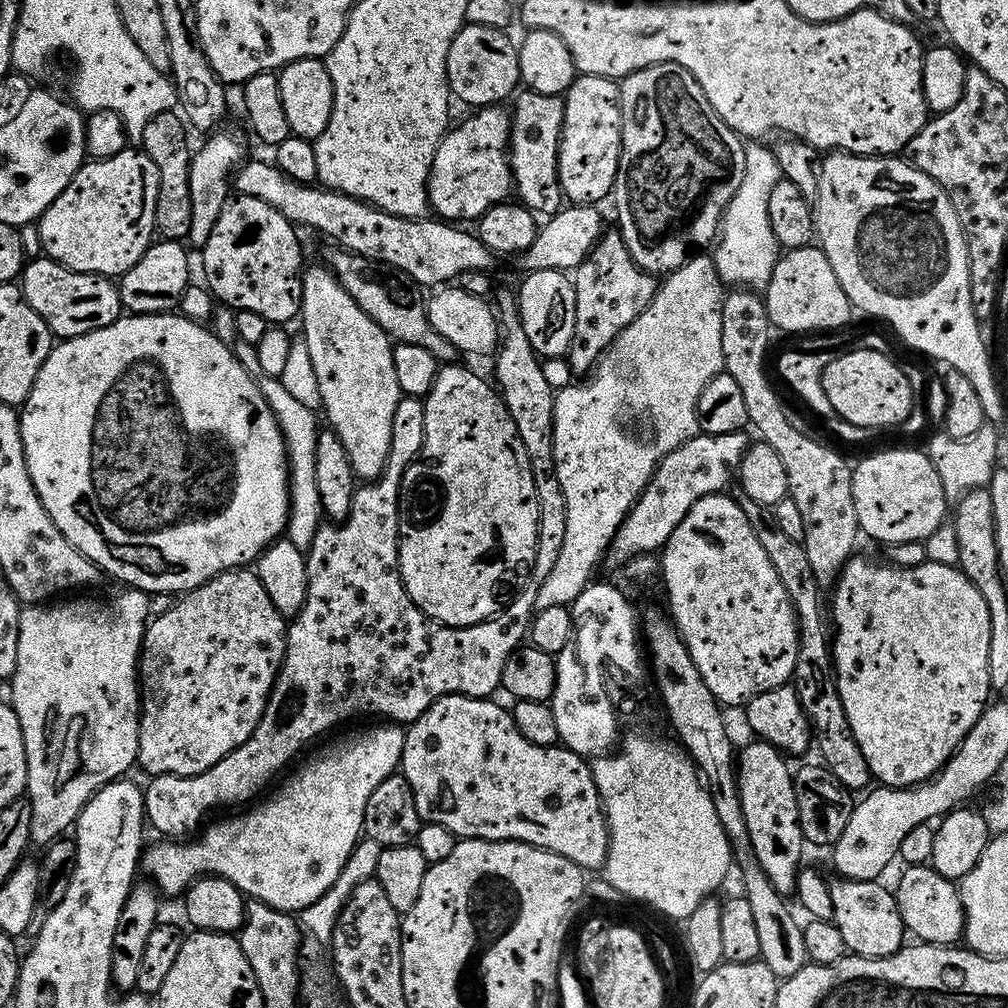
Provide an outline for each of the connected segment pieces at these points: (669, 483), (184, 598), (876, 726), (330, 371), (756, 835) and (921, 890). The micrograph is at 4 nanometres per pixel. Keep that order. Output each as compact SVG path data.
M747 431L730 434L706 436L697 434L682 442L660 458L660 463L652 472L644 492L632 504L626 518L608 545L607 563L627 565L638 556L652 554L663 549L664 543L674 534L678 522L686 518L690 506L707 496L714 496L725 491L728 483L733 483L737 475L740 460L748 449L750 437Z
M247 567L230 568L227 572L219 572L202 586L191 588L183 593L173 608L165 610L161 616L153 615L144 629L144 639L140 641L140 659L138 661L138 687L140 690L140 729L138 730L138 754L136 764L148 771L149 777L154 776L193 776L202 774L202 770L210 770L222 758L226 758L246 738L254 734L258 722L264 713L268 695L280 672L280 663L284 660L284 638L286 635L286 617L270 602L270 594L258 582L255 571Z
M861 554L853 555L852 559L844 565L844 568L840 572L840 577L837 578L830 592L830 595L832 595L832 612L830 608L830 651L832 653L832 662L830 668L834 673L836 692L839 694L842 706L846 710L848 725L854 734L854 738L858 742L858 750L862 750L862 758L866 758L868 769L872 771L873 777L875 777L881 785L890 788L910 788L913 784L923 784L925 780L929 780L931 776L935 776L936 773L940 771L941 766L952 757L952 753L956 751L964 735L974 726L974 722L978 722L978 718L984 713L985 707L989 703L990 695L988 696L988 692L991 693L993 691L993 686L990 682L990 670L988 669L990 666L990 610L986 610L986 601L982 599L982 594L978 594L978 590L970 582L970 578L966 578L959 567L951 564L942 565L926 563L919 564L913 568L897 568L895 566L885 566L883 563L881 563L882 565L875 564L874 561L867 560L866 557L860 555Z
M327 266L303 269L302 300L300 302L299 319L304 320L302 339L306 342L306 350L310 350L310 362L314 362L314 378L318 378L320 403L322 412L328 415L327 427L338 434L342 446L346 446L346 454L350 458L350 466L356 471L361 481L371 482L379 476L388 461L392 445L392 427L394 426L394 410L398 410L398 402L402 393L398 386L398 377L394 374L394 358L392 357L393 341L371 320L346 294L346 290L336 280L336 275Z
M759 738L753 739L753 744L748 744L744 749L739 749L738 759L735 761L734 767L736 769L736 785L738 786L738 794L742 802L742 818L746 818L746 830L750 834L750 846L754 850L754 858L758 858L758 866L762 866L762 874L766 874L766 878L770 878L770 886L774 886L774 890L778 890L778 894L785 898L791 897L796 890L796 879L802 867L800 859L804 856L804 848L806 849L806 841L802 834L802 826L798 822L798 802L794 798L794 786L792 785L792 777L794 775L793 769L788 769L785 753L776 748L772 744L768 744L765 740Z
M914 864L903 870L900 881L894 884L894 895L905 929L926 944L955 945L964 935L964 907L959 887L928 864Z

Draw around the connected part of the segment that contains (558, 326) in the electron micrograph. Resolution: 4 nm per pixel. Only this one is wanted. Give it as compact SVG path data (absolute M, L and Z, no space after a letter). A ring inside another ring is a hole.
M534 270L523 277L520 284L518 311L522 330L530 338L530 346L537 356L567 357L568 347L574 338L574 298L576 287L565 273L558 270Z

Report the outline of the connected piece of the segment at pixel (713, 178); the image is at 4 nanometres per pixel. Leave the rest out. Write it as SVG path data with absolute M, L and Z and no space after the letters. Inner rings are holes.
M658 62L645 68L634 70L629 76L623 77L619 81L620 85L620 157L618 158L618 170L616 171L616 184L612 187L611 203L616 203L616 220L620 237L624 240L626 250L639 268L653 274L667 274L675 268L684 265L685 260L693 255L697 250L704 248L717 239L720 230L720 218L724 215L724 208L734 196L734 190L738 190L739 183L742 182L742 170L744 169L744 146L745 141L737 136L735 130L726 126L710 106L710 98L698 86L694 74L686 70L686 66L678 66L674 62Z

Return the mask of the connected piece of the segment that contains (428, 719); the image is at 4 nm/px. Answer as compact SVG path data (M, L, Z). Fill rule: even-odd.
M443 696L441 700L436 700L418 717L413 724L407 725L404 733L404 749L400 755L399 767L402 774L406 778L406 782L410 782L410 790L414 790L414 806L418 806L418 814L421 821L437 824L438 826L446 826L446 830L450 830L457 838L467 838L469 840L520 840L524 844L532 844L535 848L544 848L547 852L558 854L562 858L566 858L570 862L574 862L580 869L589 870L588 868L603 869L604 860L608 857L608 820L604 816L604 805L600 803L600 795L598 794L598 786L592 777L592 765L585 757L580 756L576 752L571 752L563 746L553 746L543 748L542 746L534 746L534 742L526 742L526 738L522 738L522 734L518 734L518 726L514 726L512 721L512 713L507 707L503 708L500 704L495 704L495 699L481 698L478 696Z

